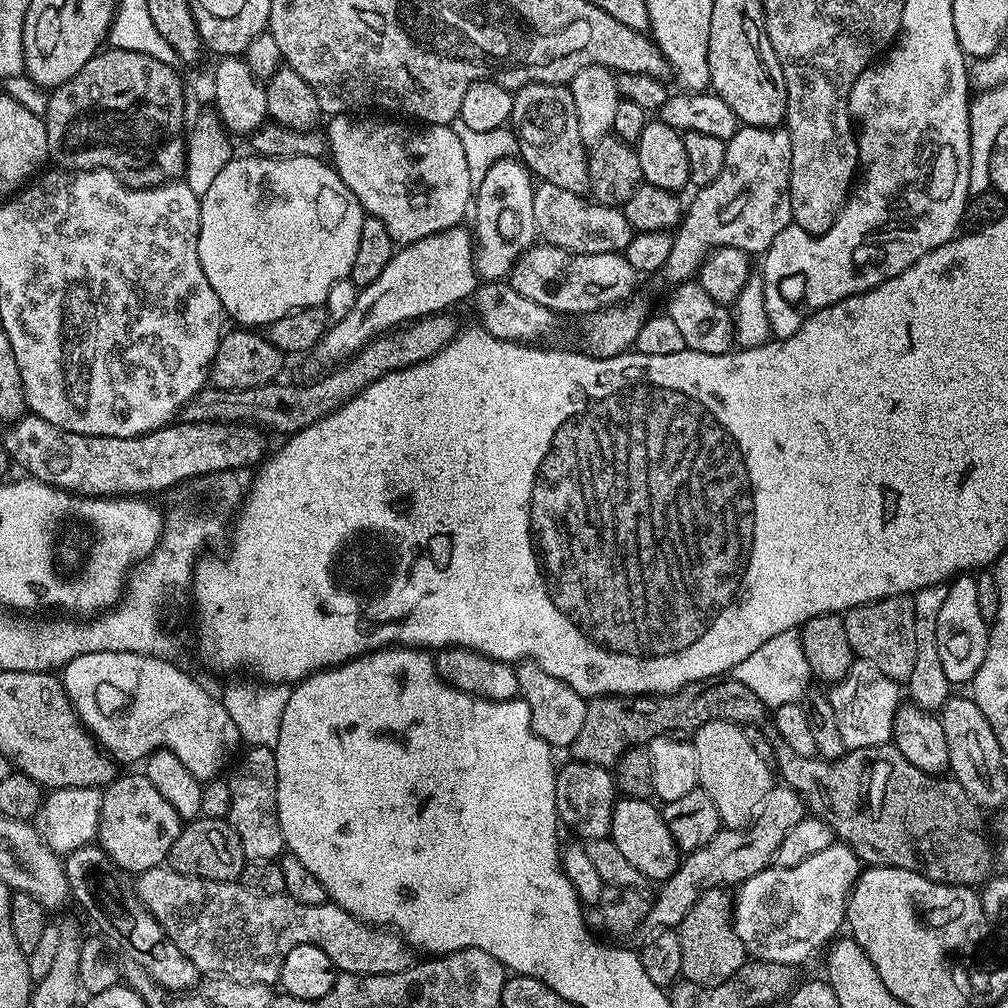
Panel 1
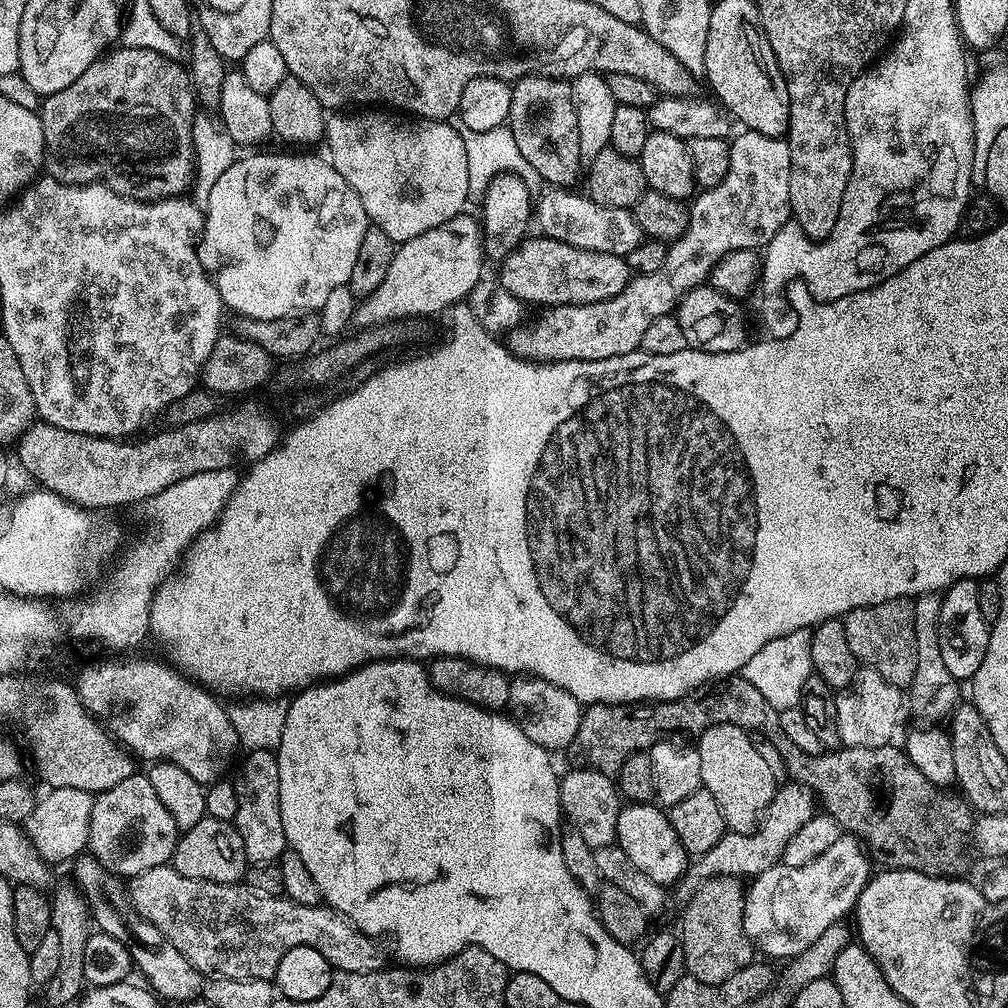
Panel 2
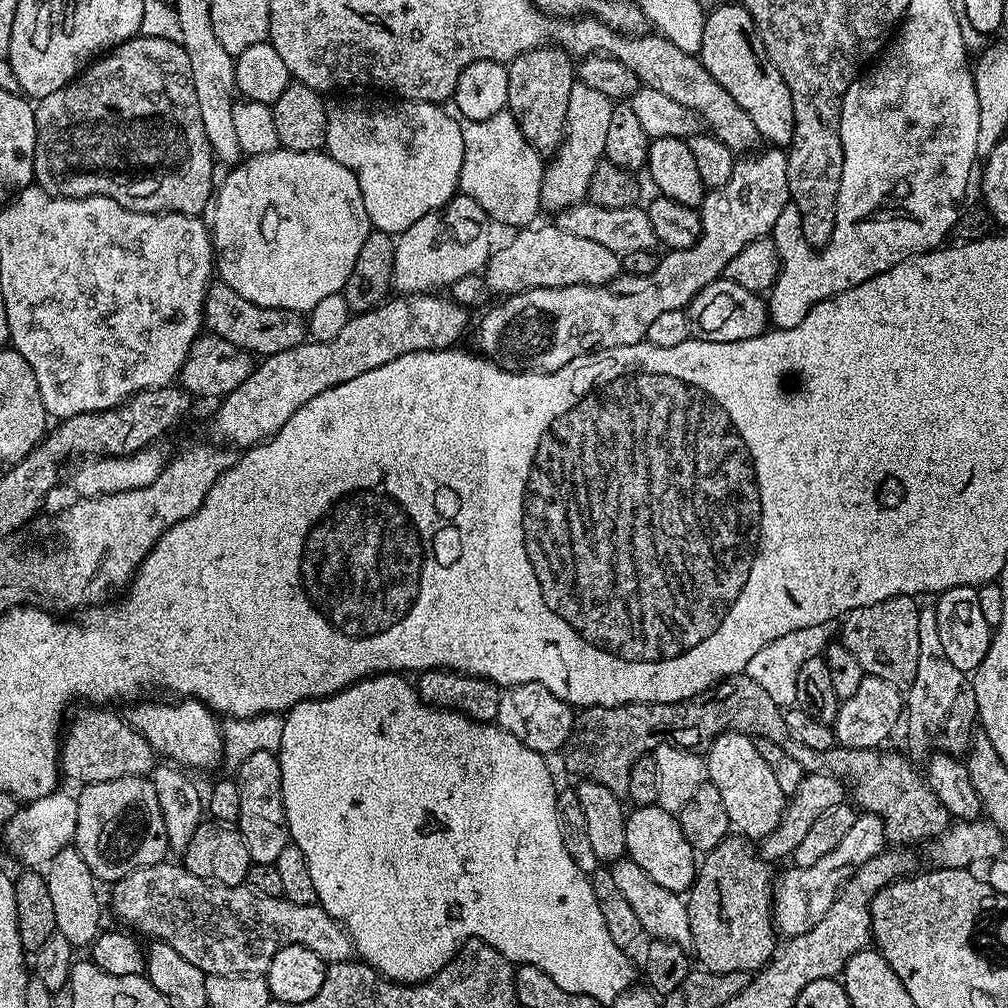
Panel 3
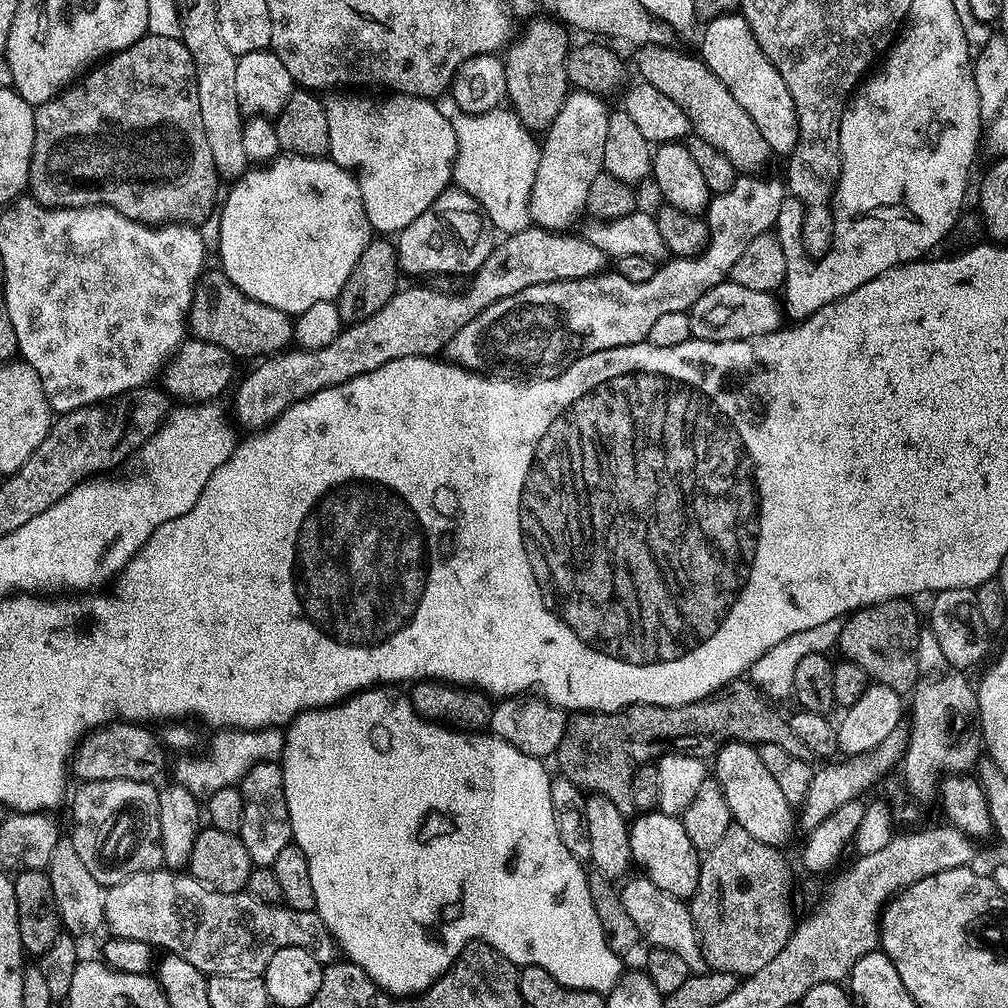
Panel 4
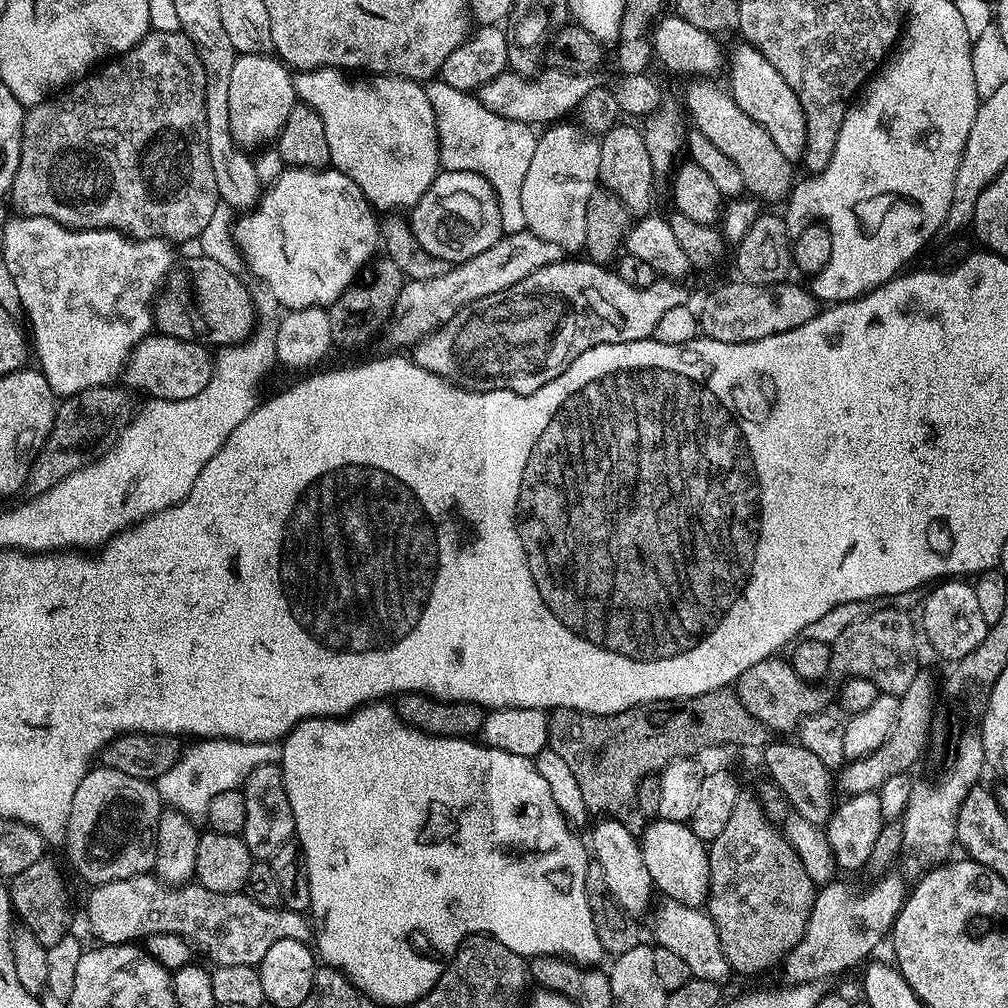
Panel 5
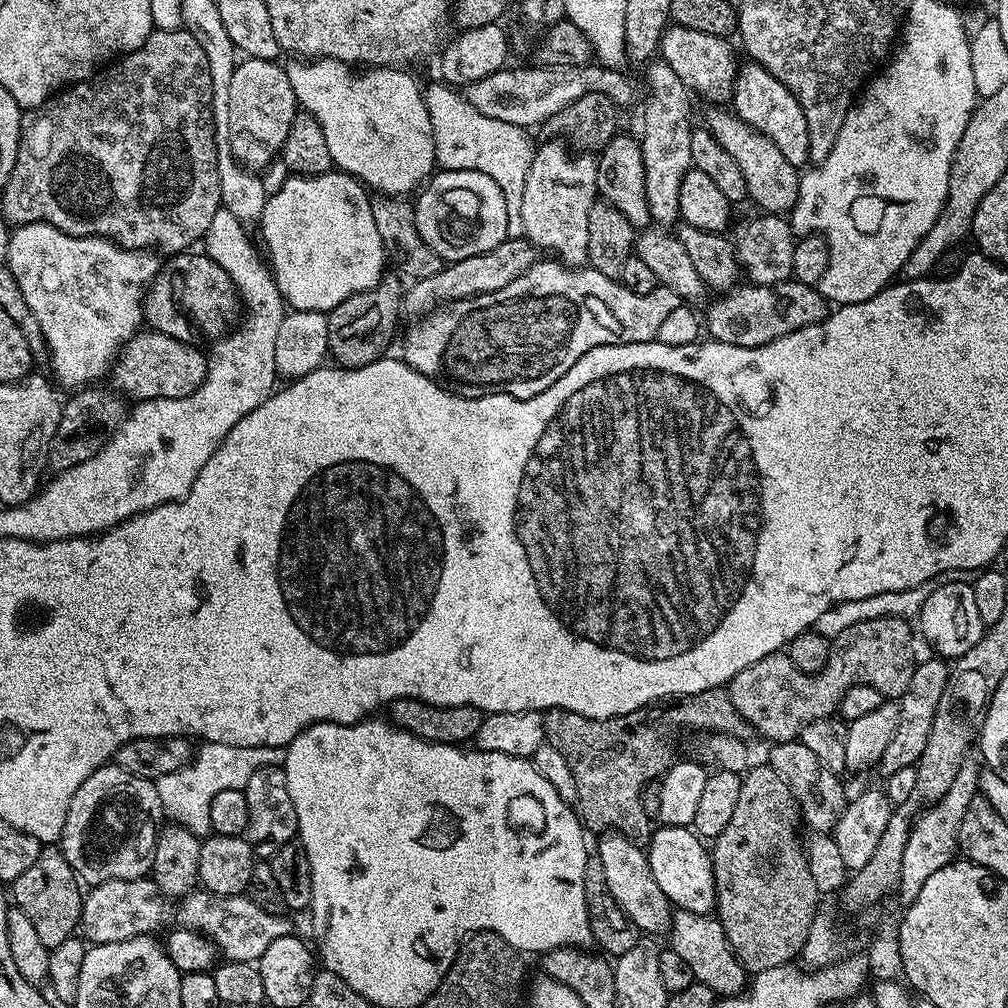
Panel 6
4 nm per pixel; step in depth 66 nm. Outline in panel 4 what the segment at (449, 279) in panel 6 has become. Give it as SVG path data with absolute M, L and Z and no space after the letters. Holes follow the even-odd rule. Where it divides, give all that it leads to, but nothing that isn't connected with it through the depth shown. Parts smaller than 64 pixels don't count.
M529 226L526 230L514 233L513 236L501 239L493 247L492 253L486 258L486 262L482 262L482 266L471 277L472 280L468 284L468 289L465 292L456 292L451 296L448 292L439 292L436 288L404 288L401 287L390 298L390 302L386 302L386 306L382 306L382 310L378 310L378 314L370 314L370 318L366 318L362 322L357 324L347 325L341 332L334 338L334 342L330 342L330 346L322 346L321 348L305 348L303 350L285 350L278 352L270 356L265 356L259 361L260 364L240 385L236 388L236 416L242 423L248 427L248 430L259 430L272 423L276 417L288 409L291 404L296 404L299 400L305 400L307 396L312 396L315 392L321 392L323 388L329 388L330 386L338 386L342 382L346 382L350 378L358 378L362 374L367 372L373 372L378 370L378 366L382 366L386 362L394 362L398 358L410 358L411 356L430 356L435 357L437 354L443 353L447 349L450 338L454 338L454 334L458 334L458 330L462 330L462 326L466 326L466 322L470 322L470 318L474 318L482 310L486 310L486 306L490 306L494 302L498 302L502 298L506 298L510 294L518 294L518 290L526 290L526 286L534 286L535 284L545 284L546 282L552 282L554 280L577 280L578 278L584 278L586 276L595 276L601 271L600 268L606 263L606 257L602 250L598 250L598 246L594 246L594 242L590 242L583 235L580 236L568 236L572 234L565 234L564 232L549 232L547 228L537 228L535 226Z

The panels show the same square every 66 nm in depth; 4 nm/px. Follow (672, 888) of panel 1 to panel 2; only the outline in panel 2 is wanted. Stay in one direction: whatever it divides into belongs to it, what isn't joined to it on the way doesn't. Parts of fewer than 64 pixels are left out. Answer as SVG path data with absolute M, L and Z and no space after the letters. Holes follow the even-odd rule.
M784 783L777 787L774 798L768 804L768 809L764 811L756 829L746 833L725 831L718 846L714 846L714 850L699 857L691 865L691 875L696 875L697 881L703 882L721 874L741 874L740 872L748 876L747 878L754 878L783 861L786 842L790 842L790 838L794 838L794 834L798 834L798 830L802 830L802 826L806 826L806 822L810 822L810 818L818 811L817 801L816 804L812 801L812 789L805 784Z

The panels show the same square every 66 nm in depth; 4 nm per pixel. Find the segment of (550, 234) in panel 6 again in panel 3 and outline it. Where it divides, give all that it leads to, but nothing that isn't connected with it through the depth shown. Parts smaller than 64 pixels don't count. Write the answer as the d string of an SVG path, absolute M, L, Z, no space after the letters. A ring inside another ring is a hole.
M573 83L570 102L566 106L564 135L554 155L547 161L541 180L540 207L544 212L559 214L587 197L590 178L594 178L594 170L602 163L606 150L606 133L610 127L613 103L606 94L594 90L594 86Z

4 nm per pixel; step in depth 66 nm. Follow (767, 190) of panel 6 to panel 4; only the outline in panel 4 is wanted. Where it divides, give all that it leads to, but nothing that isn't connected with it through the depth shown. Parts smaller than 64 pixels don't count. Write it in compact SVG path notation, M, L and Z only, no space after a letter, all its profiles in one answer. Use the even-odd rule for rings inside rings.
M646 44L635 49L636 68L640 71L639 79L650 86L658 86L666 98L678 102L686 114L691 131L701 136L714 150L722 150L726 158L740 174L760 174L767 166L768 159L773 159L772 148L762 138L758 126L754 126L754 118L738 106L734 94L722 86L722 78L714 74L704 65L699 55L687 56L678 52L674 46Z

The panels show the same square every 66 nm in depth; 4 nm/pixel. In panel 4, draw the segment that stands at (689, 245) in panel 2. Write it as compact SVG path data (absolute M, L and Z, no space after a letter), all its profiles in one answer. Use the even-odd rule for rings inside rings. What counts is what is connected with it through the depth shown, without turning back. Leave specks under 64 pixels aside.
M756 174L741 175L730 190L713 195L706 213L712 237L704 251L697 256L682 256L661 263L654 278L646 282L626 282L626 278L615 274L597 274L577 280L554 280L526 286L526 290L518 290L518 294L510 294L470 318L470 322L466 322L466 326L462 326L462 330L450 338L446 349L447 359L460 368L489 378L549 380L584 356L627 344L645 343L654 322L662 314L692 309L694 302L698 302L706 290L714 290L714 286L725 283L731 277L734 262L742 258L746 246L750 246L754 238L775 229L778 210L782 210L782 202L786 198L786 188L781 181L779 184L776 180L760 179L764 178Z

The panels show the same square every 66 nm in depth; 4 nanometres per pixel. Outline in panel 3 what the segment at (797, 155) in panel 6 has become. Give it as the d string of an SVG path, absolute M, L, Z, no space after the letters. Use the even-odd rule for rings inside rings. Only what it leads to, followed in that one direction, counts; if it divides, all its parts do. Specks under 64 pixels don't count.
M730 2L714 9L704 17L698 59L710 74L714 74L714 82L718 82L718 86L722 86L722 90L726 90L726 94L750 114L761 141L772 146L787 146L792 143L794 134L794 102L782 74L778 74L754 43L750 34L755 30L754 18L744 9L743 3Z

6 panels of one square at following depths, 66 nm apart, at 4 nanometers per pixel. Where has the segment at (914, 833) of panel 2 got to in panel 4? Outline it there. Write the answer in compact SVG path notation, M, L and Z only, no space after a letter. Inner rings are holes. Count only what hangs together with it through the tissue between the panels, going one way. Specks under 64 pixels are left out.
M744 678L725 684L712 695L678 706L631 704L616 712L573 711L562 734L562 742L554 757L560 763L563 778L583 789L585 793L605 796L618 806L625 818L634 812L630 798L630 782L634 770L651 764L673 749L701 758L715 757L725 744L773 744L782 746L786 754L808 760L810 753L790 730L787 719L779 716L770 705L764 704L761 689Z

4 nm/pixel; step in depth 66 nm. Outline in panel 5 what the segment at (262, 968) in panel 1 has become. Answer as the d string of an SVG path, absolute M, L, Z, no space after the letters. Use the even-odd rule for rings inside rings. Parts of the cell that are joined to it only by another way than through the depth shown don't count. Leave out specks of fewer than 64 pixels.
M145 874L97 884L91 891L88 924L101 945L132 944L158 934L174 934L188 941L199 955L201 952L205 961L213 960L213 965L259 966L274 942L297 940L308 944L314 936L313 925L303 912L258 906L247 894L218 894L195 882L173 886Z

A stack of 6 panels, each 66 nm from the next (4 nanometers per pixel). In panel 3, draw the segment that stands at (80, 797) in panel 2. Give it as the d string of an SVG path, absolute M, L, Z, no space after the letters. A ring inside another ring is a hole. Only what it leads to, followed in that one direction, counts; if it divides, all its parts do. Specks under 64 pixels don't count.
M57 790L49 796L27 801L19 807L2 829L4 844L18 859L32 870L43 869L52 861L60 848L67 848L75 841L78 826L78 806L73 793Z

